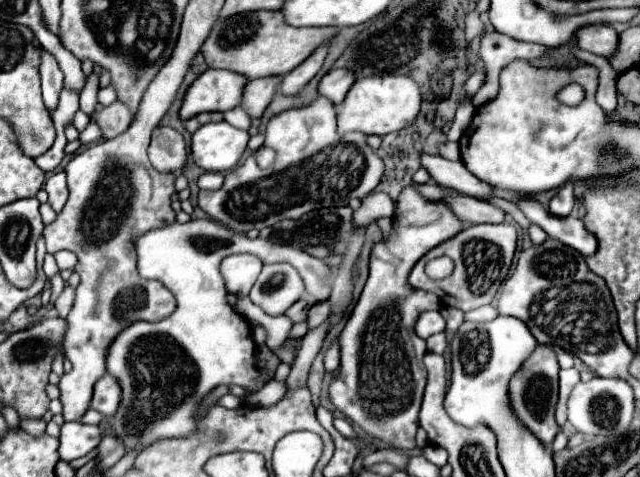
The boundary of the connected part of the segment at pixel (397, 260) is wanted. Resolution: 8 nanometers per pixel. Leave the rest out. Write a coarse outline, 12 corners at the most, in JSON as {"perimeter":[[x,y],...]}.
{"perimeter":[[408,185],[340,335],[330,399],[416,449],[426,385],[414,325],[440,309],[408,275],[468,229]]}

